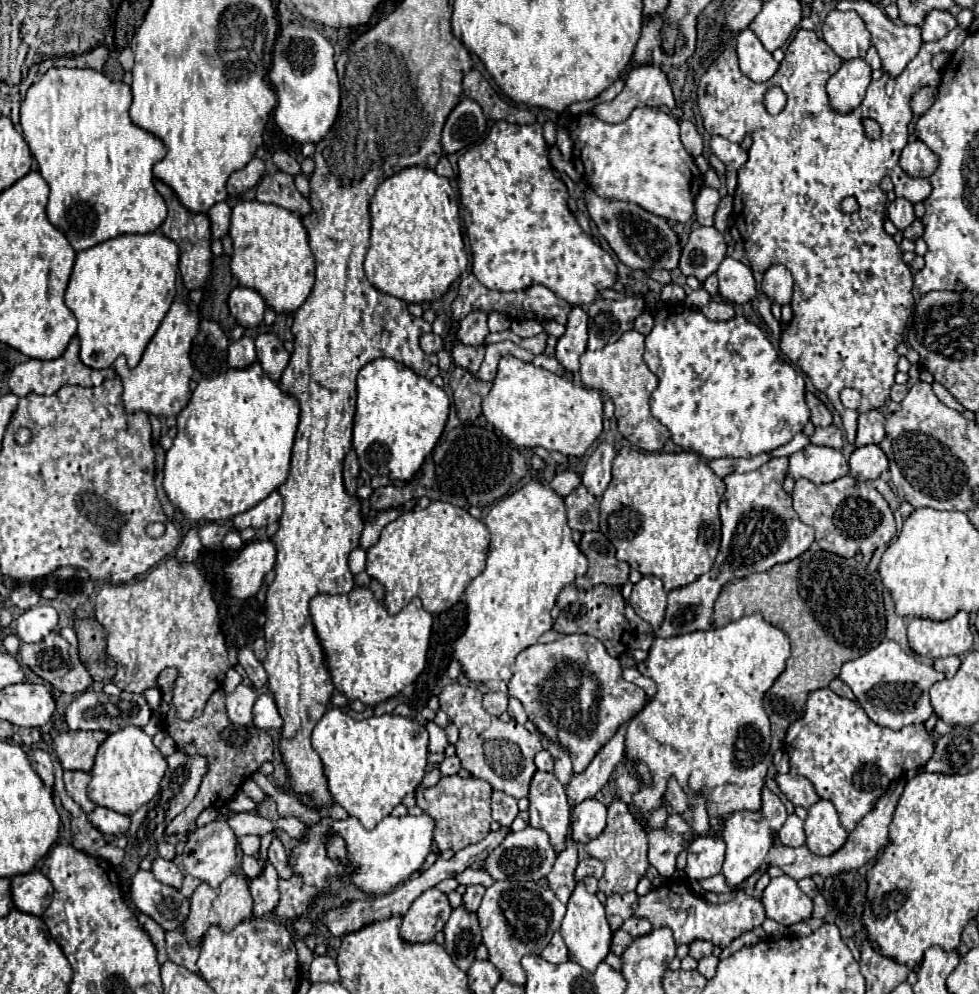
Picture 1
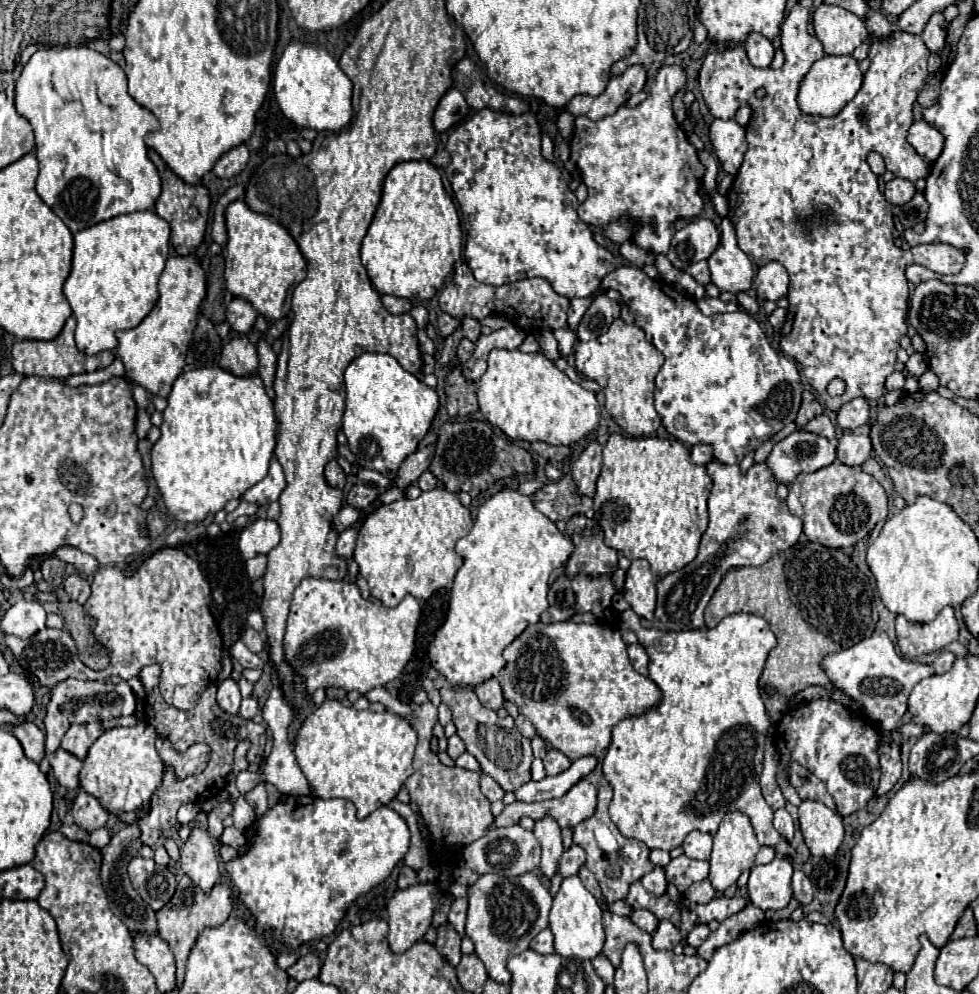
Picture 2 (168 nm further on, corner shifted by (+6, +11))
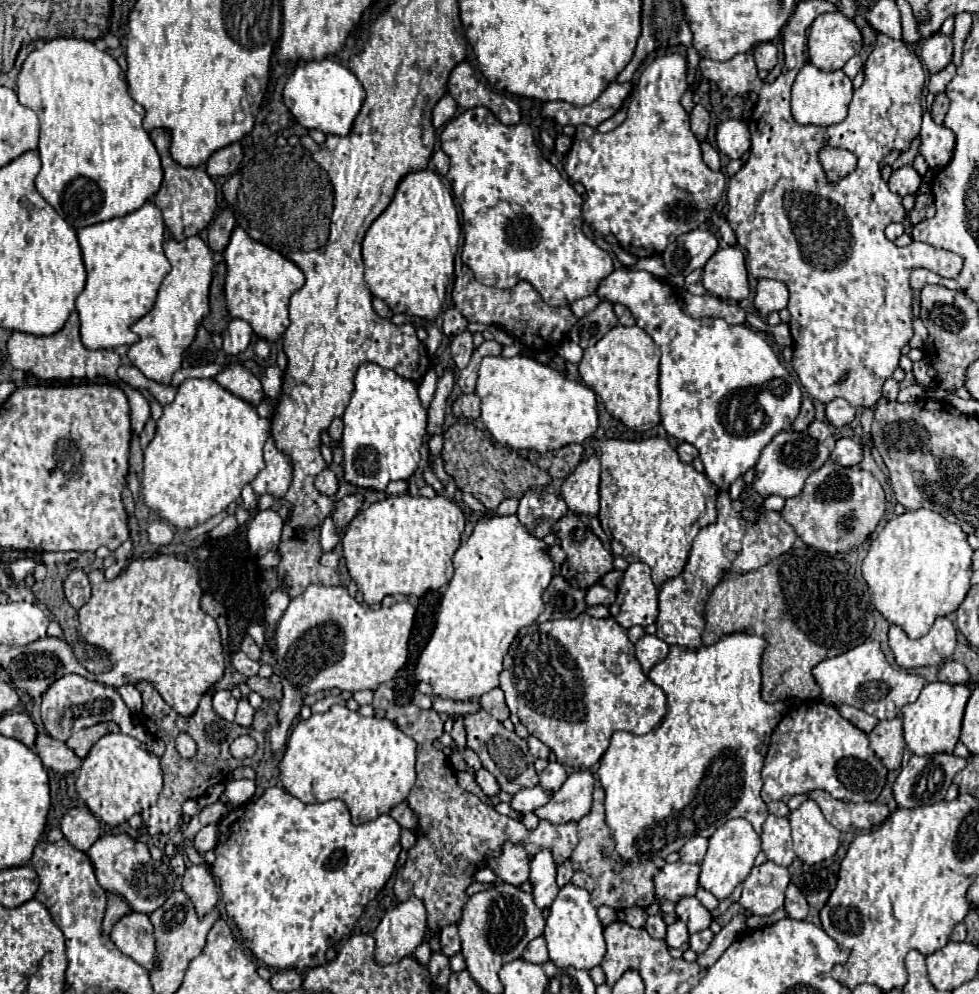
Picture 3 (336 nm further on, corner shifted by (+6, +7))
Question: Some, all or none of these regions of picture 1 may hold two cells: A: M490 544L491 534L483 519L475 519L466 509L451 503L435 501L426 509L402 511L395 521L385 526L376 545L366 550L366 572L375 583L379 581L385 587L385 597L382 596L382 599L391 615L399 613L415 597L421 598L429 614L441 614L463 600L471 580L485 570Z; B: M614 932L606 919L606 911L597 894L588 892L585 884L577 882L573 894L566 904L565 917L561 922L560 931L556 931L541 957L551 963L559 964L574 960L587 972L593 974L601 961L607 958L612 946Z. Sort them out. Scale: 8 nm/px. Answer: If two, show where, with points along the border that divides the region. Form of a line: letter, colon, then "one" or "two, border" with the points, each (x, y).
A: one
B: two, border (560, 931), (566, 945), (570, 959)

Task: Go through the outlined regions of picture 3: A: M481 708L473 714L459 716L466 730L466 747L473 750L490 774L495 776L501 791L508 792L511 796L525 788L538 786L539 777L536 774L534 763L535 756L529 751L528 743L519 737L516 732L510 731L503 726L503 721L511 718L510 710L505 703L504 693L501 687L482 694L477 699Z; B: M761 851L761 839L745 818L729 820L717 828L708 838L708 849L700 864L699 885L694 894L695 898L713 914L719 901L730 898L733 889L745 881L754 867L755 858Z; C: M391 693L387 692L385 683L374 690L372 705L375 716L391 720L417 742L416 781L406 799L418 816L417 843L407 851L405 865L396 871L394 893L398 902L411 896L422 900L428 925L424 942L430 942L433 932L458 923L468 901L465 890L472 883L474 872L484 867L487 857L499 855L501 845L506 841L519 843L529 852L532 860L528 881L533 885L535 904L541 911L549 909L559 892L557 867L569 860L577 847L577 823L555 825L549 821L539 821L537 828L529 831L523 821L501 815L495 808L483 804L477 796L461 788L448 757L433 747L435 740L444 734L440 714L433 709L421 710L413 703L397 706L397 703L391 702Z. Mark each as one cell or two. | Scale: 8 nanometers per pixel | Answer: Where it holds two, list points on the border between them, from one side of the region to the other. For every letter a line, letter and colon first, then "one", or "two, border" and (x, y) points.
A: two, border (481, 708), (485, 709), (501, 723)
B: two, border (698, 887), (704, 887), (719, 900)
C: two, border (531, 856), (539, 849), (547, 848), (552, 854), (554, 861), (558, 864)

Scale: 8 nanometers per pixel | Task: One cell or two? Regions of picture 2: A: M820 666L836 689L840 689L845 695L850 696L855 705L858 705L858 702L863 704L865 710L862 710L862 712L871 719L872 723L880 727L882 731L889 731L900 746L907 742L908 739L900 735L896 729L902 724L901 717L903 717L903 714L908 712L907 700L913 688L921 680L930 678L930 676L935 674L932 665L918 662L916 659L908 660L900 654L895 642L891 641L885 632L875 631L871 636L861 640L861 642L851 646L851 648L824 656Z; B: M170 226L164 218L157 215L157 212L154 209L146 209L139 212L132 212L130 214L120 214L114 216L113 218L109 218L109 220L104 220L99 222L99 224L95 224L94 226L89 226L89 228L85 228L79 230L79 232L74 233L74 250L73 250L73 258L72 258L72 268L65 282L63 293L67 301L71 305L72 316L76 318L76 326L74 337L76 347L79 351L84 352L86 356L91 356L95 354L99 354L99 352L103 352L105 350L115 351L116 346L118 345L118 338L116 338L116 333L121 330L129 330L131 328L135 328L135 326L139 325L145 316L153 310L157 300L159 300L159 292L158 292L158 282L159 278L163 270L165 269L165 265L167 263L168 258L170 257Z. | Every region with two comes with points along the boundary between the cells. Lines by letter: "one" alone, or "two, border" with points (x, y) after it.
A: one
B: one

